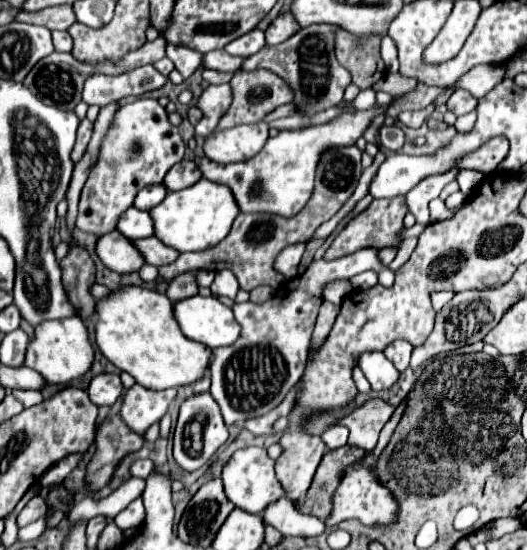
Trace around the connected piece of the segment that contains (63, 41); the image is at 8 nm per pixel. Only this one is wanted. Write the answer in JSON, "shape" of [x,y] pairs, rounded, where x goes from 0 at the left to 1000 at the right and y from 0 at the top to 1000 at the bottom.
{"shape":[[[101,56],[101,82],[104,82],[104,93],[135,96],[139,71],[135,71],[135,64],[127,56]]]}

